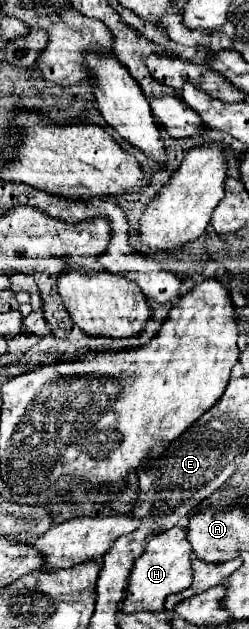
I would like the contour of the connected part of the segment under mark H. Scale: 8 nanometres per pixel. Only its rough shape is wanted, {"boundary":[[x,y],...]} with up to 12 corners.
{"boundary":[[175,526],[149,536],[123,612],[161,612],[193,582],[191,546]]}

